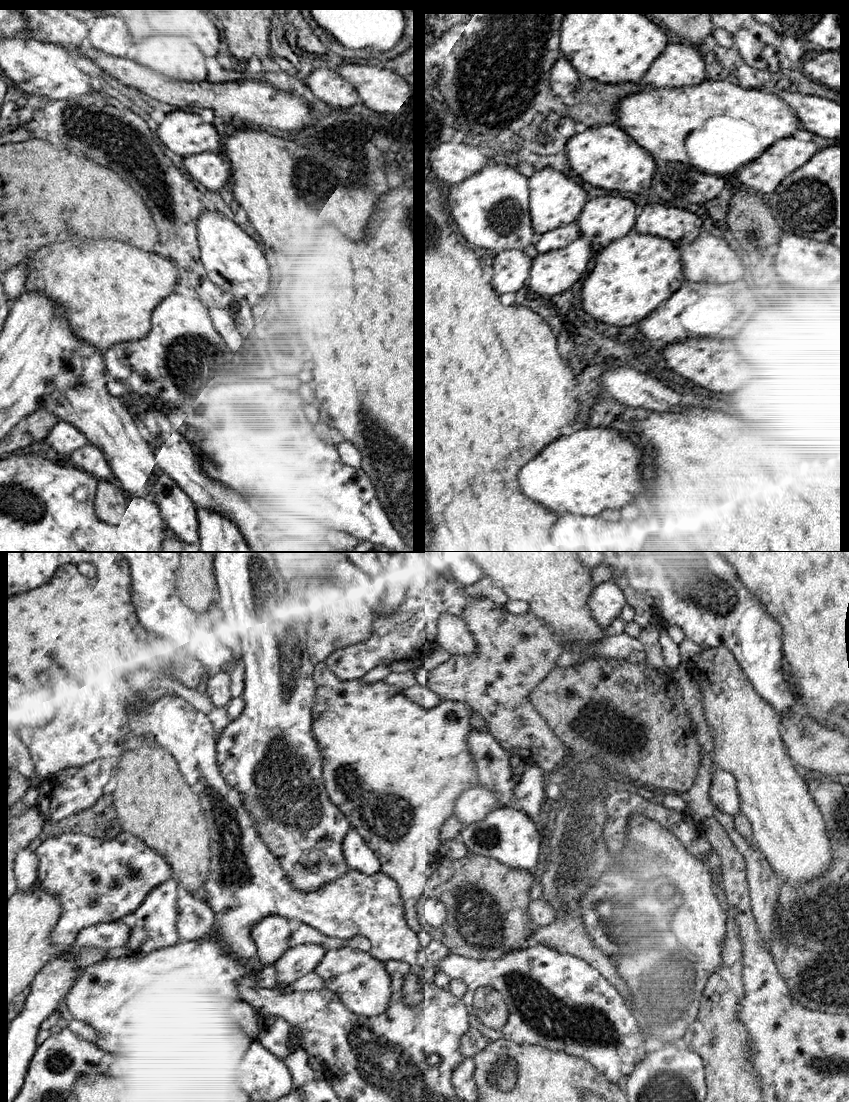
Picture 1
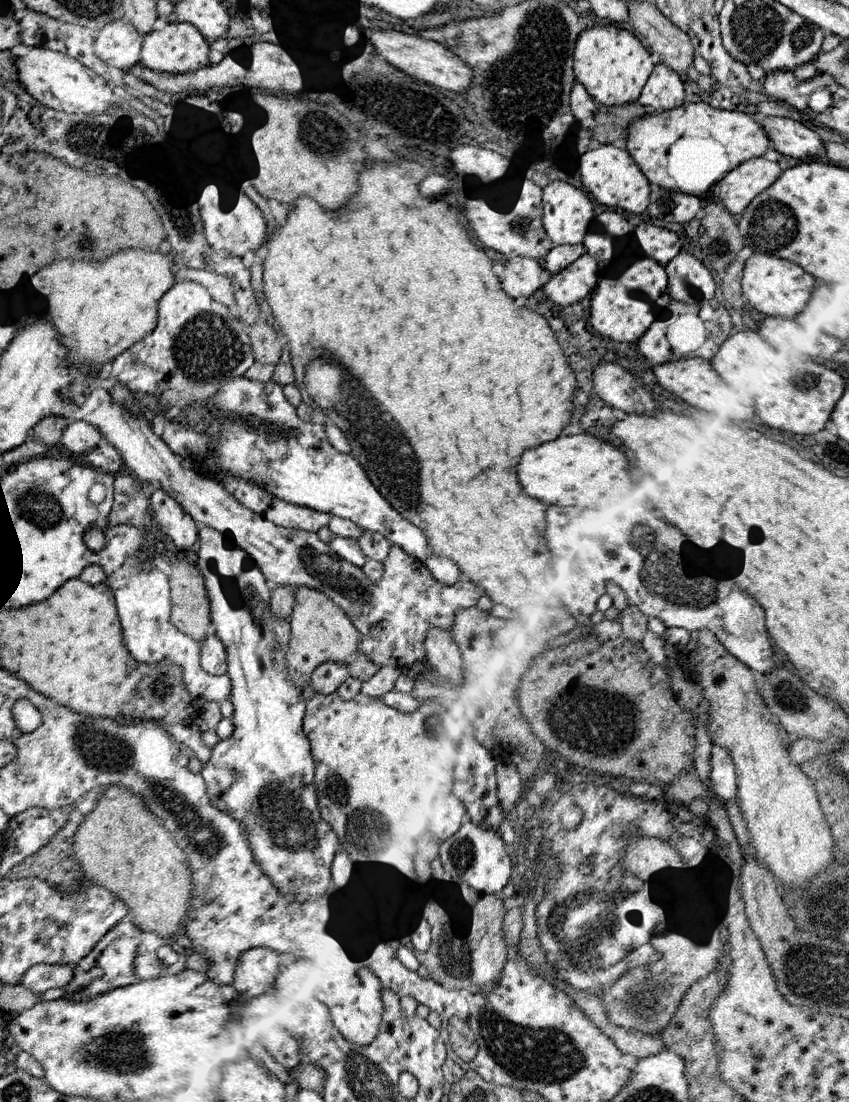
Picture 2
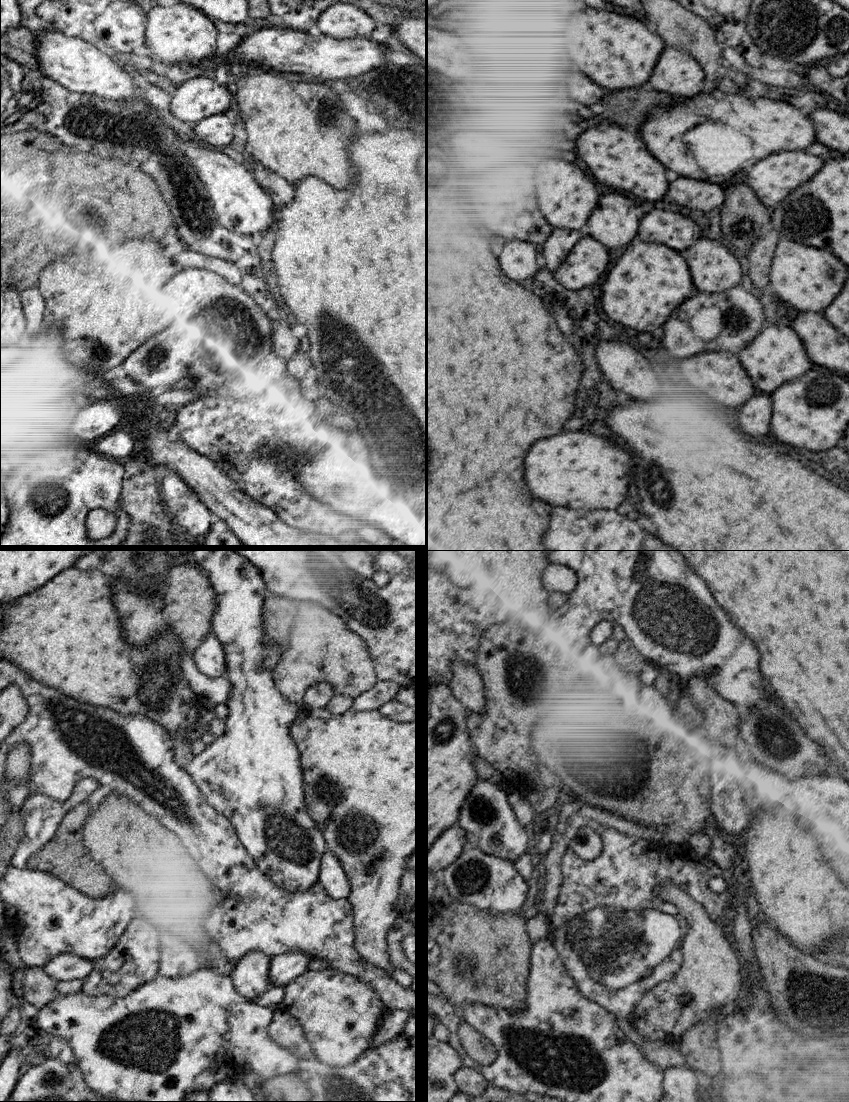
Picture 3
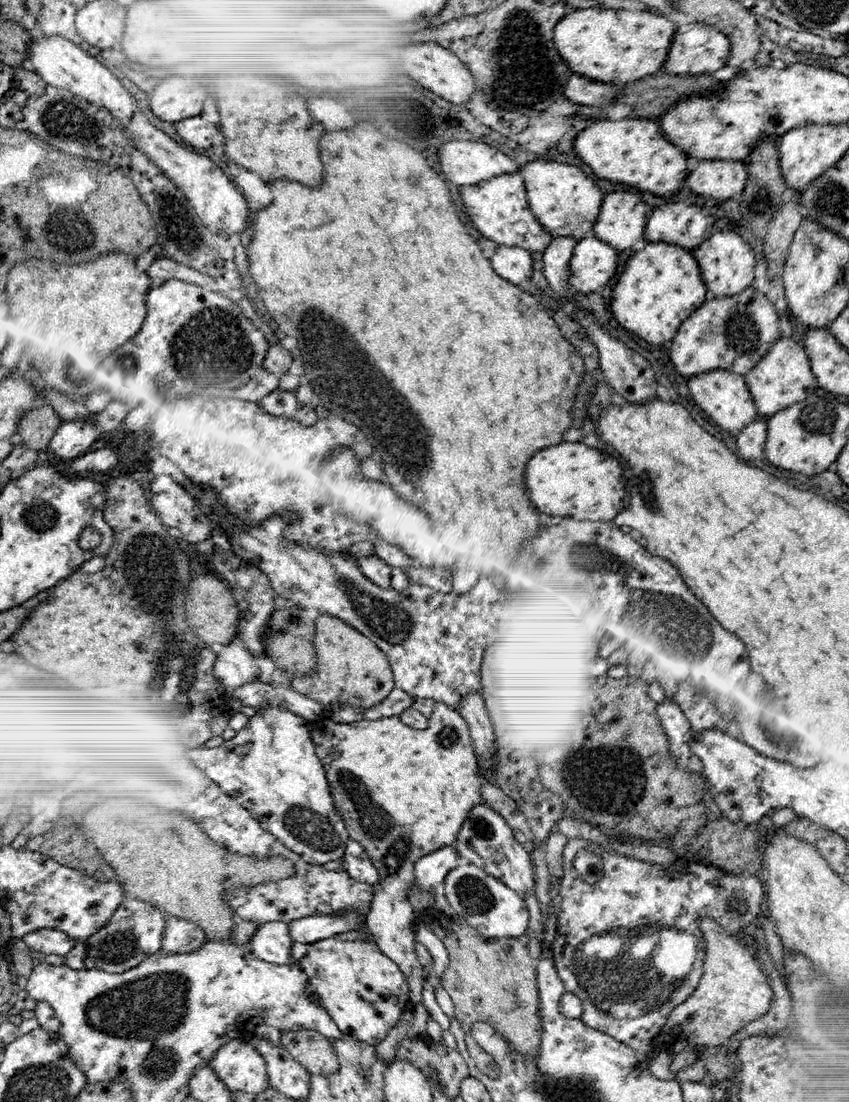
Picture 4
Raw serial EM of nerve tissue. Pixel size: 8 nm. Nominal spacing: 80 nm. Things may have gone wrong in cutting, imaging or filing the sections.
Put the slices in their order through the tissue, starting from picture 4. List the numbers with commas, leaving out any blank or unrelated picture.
4, 3, 2, 1

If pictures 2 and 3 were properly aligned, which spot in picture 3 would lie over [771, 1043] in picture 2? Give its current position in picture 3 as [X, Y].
[776, 1065]

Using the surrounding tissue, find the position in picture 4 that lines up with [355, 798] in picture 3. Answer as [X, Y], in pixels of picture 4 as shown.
[375, 797]

